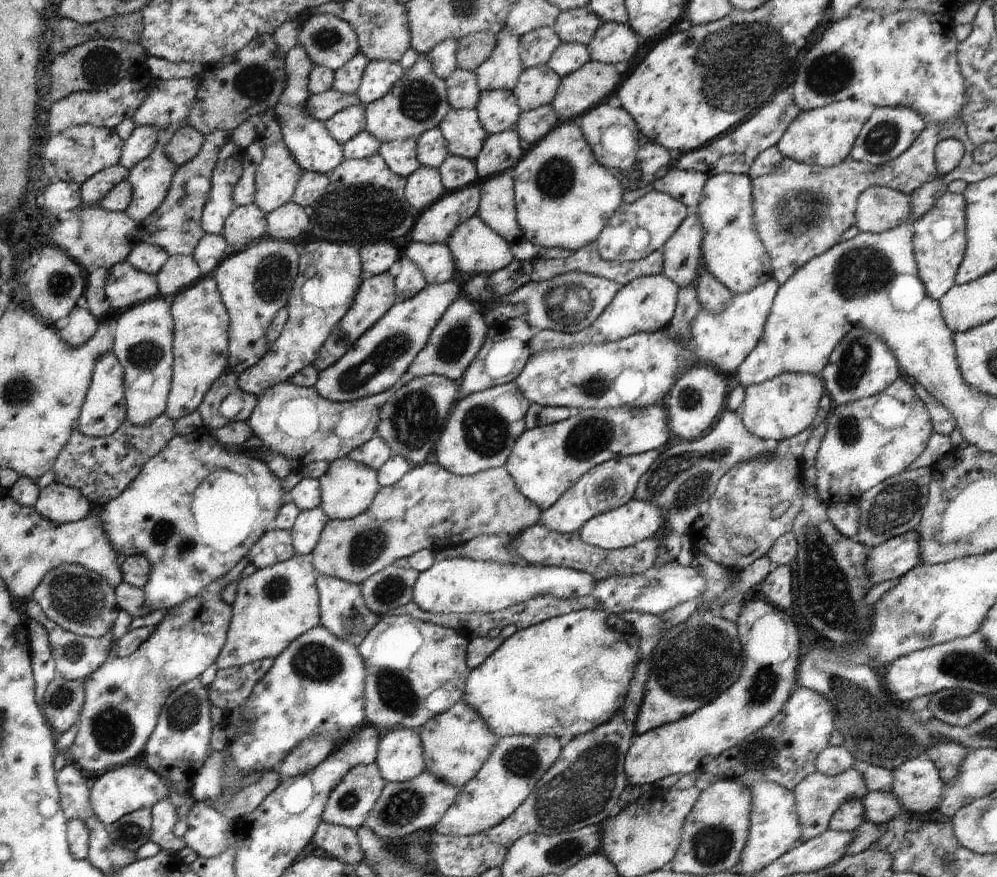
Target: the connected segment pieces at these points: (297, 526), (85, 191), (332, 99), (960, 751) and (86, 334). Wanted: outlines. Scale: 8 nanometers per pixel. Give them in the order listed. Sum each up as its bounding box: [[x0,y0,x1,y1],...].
[[291,507,328,557],[81,165,129,206],[306,88,362,123],[926,740,968,784],[58,306,101,348]]

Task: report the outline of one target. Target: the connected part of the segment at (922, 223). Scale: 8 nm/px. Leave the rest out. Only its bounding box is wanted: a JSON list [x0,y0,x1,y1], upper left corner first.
[912,191,966,301]

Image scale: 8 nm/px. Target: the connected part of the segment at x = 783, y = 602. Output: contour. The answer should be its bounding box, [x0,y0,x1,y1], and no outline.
[760,565,792,610]

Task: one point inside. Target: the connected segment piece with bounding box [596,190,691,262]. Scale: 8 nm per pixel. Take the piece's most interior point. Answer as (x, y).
(660, 215)

